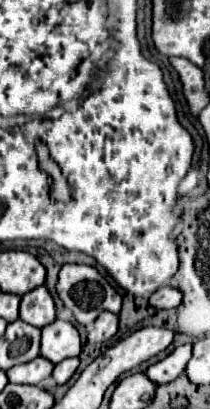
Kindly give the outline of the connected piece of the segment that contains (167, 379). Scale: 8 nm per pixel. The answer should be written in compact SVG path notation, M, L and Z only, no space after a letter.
M184 344L184 346L174 348L174 352L168 354L164 360L148 366L148 370L146 370L148 380L152 380L158 386L170 384L172 380L176 380L184 372L190 356L192 356L192 344Z

